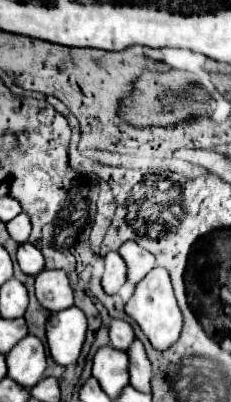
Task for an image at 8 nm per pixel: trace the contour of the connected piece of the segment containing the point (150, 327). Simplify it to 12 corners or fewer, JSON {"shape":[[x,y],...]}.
{"shape":[[154,267],[126,313],[154,349],[174,345],[182,331],[170,275]]}

